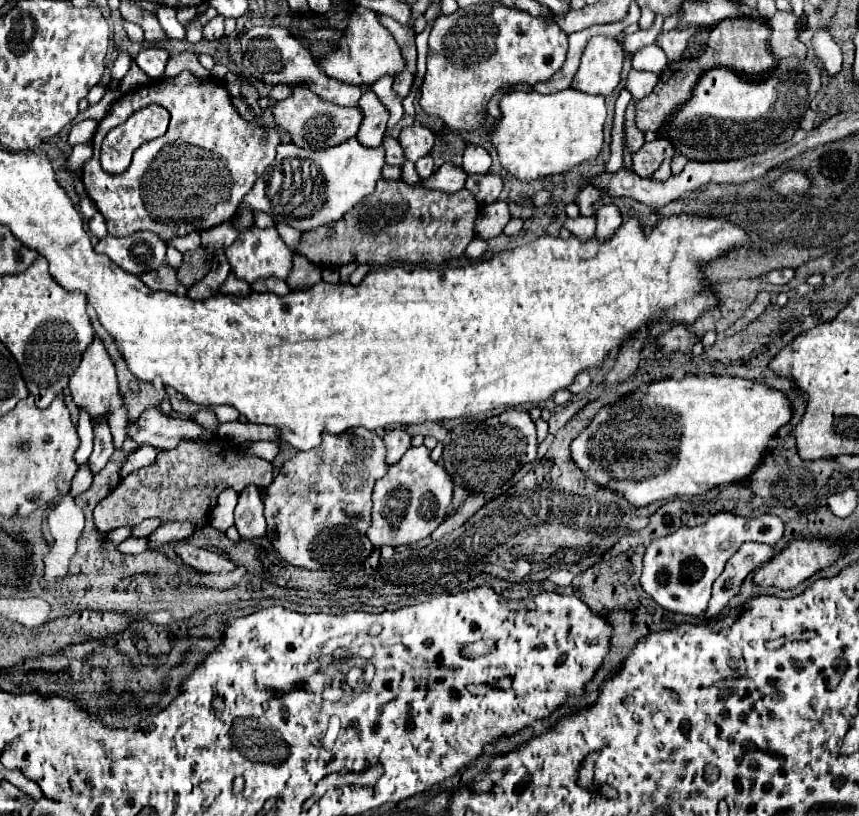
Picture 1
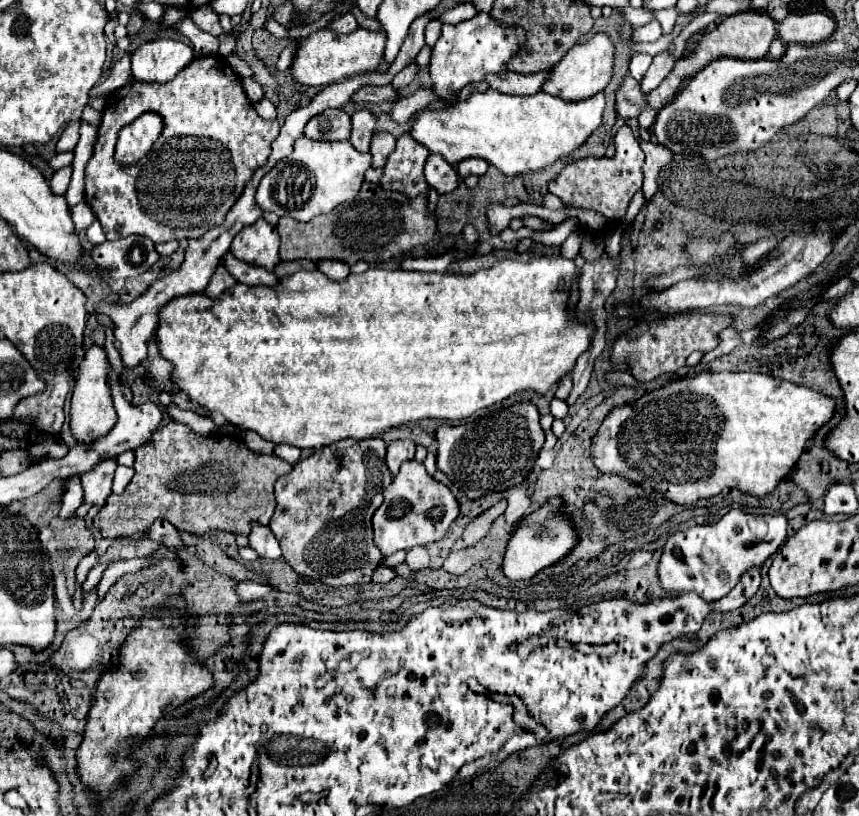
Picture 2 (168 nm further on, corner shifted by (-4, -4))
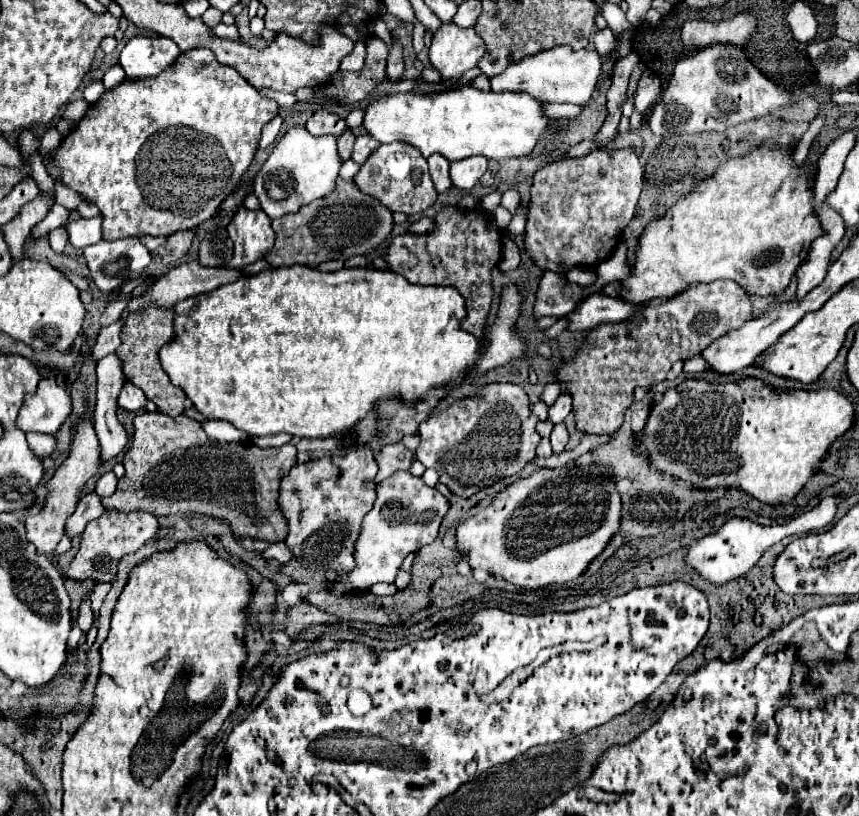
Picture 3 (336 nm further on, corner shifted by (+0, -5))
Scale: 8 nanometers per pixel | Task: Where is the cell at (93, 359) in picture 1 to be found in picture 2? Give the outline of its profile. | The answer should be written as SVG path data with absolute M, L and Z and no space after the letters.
M92 346L86 352L86 356L78 368L78 380L74 386L72 408L70 408L70 432L78 444L92 446L92 442L96 442L98 438L108 434L108 430L112 430L112 426L116 424L116 410L114 410L112 396L110 396L110 386L106 382L108 366L110 364L108 364L106 352L102 348Z

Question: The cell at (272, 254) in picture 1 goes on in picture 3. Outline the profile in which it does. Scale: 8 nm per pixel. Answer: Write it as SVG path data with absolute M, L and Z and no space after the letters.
M242 207L226 229L234 243L234 257L228 267L242 269L258 259L264 259L274 247L276 235L270 227L270 217L264 211L250 211Z

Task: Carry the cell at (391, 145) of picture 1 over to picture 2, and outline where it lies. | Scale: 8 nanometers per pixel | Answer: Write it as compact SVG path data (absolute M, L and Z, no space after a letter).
M378 132L372 136L370 142L370 154L372 154L372 166L374 168L382 168L386 164L388 154L394 150L396 146L396 138L388 132Z

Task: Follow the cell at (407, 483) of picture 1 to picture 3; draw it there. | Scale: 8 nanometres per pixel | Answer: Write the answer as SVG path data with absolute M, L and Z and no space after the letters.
M396 471L390 479L386 479L384 483L380 483L376 487L376 493L378 493L378 497L374 501L374 507L364 517L360 539L356 541L356 569L350 575L338 575L334 579L334 583L332 583L332 593L334 595L344 595L348 591L364 593L364 591L368 591L368 587L372 583L378 583L378 581L392 583L400 565L402 565L402 561L404 561L404 557L408 553L416 553L420 547L432 543L438 537L440 523L450 509L448 499L438 489L428 487L420 477L414 477L410 471Z

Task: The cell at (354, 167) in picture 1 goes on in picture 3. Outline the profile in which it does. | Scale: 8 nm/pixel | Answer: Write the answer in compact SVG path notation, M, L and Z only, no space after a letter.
M292 127L272 149L254 177L254 195L270 219L298 213L302 205L322 199L334 191L344 161L340 159L336 137L314 137L304 127Z

